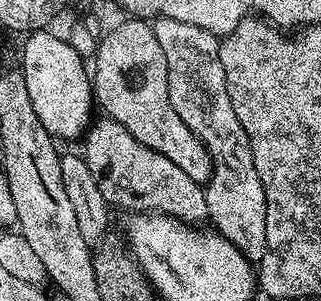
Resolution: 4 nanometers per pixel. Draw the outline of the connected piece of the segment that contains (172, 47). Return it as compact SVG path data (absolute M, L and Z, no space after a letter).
M174 18L153 20L151 26L162 54L166 54L170 106L204 143L212 159L212 176L204 189L211 227L247 260L259 262L266 254L266 194L258 170L254 170L254 154L246 130L242 130L242 122L238 122L238 114L230 106L226 74L222 74L220 61L220 40L206 30L198 30L198 26L174 22Z

